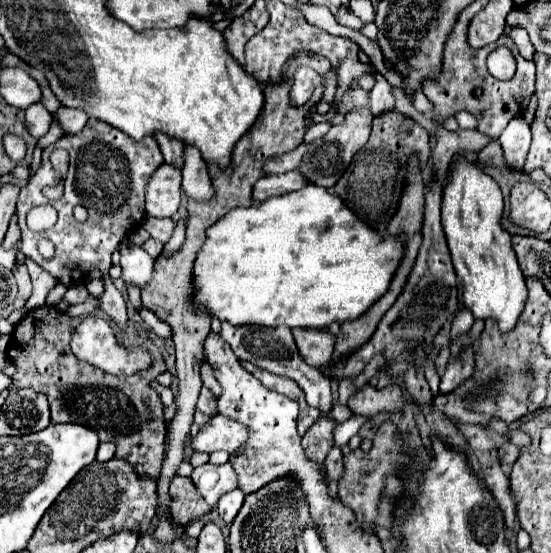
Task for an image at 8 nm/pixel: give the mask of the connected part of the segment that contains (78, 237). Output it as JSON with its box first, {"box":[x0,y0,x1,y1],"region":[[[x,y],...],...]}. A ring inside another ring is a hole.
{"box":[18,120,164,328],"region":[[[88,120],[82,132],[78,134],[64,134],[54,146],[46,148],[42,152],[42,166],[40,170],[30,178],[30,182],[22,188],[18,196],[18,222],[22,230],[22,252],[36,260],[36,264],[44,266],[46,272],[50,272],[54,278],[58,278],[66,288],[72,288],[76,284],[84,284],[86,276],[90,272],[100,272],[104,282],[104,294],[98,296],[98,310],[108,314],[120,328],[128,326],[128,314],[126,314],[126,302],[122,294],[114,288],[110,280],[110,254],[118,248],[120,240],[132,230],[138,228],[146,218],[144,208],[144,194],[146,186],[152,178],[152,174],[164,164],[164,158],[160,156],[160,148],[154,136],[148,136],[148,140],[132,140],[128,134],[100,122],[100,120]],[[64,148],[70,154],[70,170],[64,180],[64,196],[60,200],[48,200],[58,210],[58,222],[48,232],[32,232],[26,226],[26,214],[30,208],[40,206],[46,202],[46,196],[40,192],[38,178],[46,176],[46,166],[52,150]],[[84,206],[88,210],[86,222],[76,222],[74,208]],[[40,238],[48,238],[56,246],[56,256],[52,260],[46,260],[38,252]]]}

